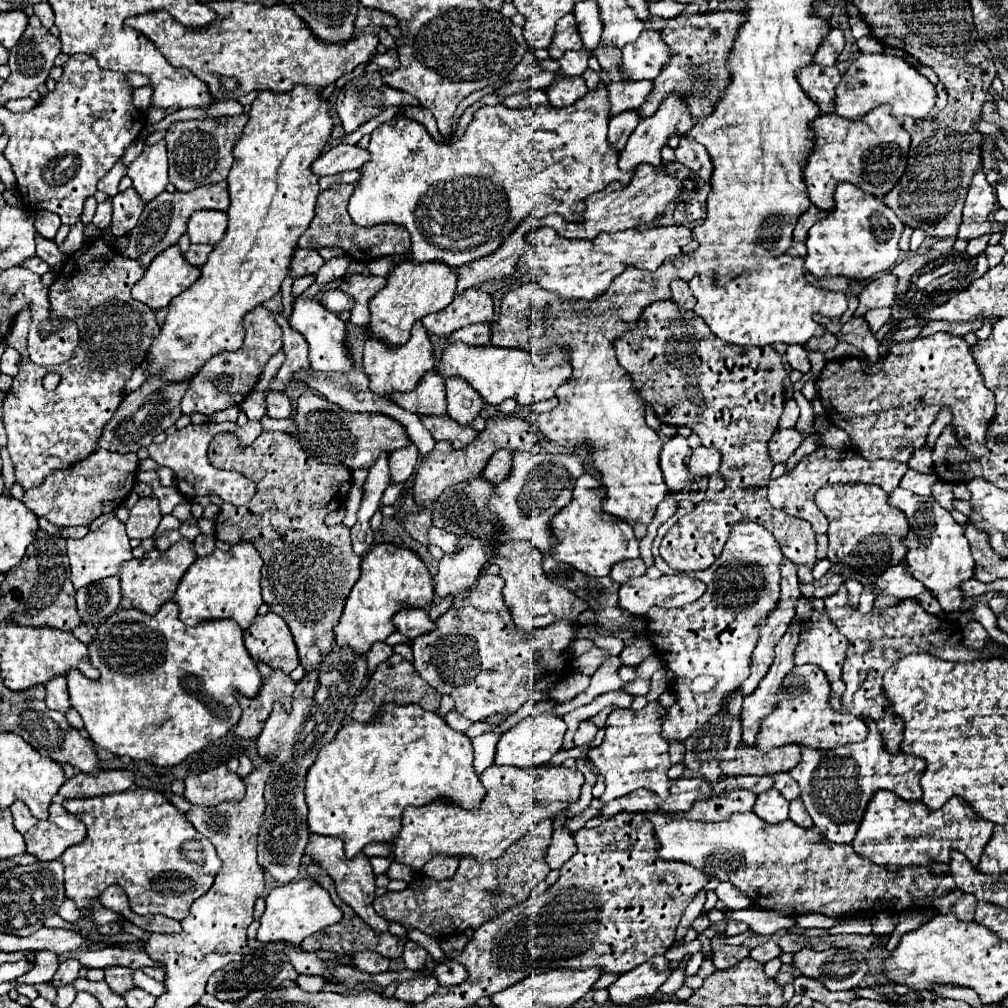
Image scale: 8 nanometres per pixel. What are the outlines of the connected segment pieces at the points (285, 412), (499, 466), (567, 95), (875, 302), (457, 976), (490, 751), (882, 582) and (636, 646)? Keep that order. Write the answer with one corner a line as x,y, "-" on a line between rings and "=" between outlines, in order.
269,394
265,398
267,402
267,416
271,418
289,418
291,412
293,412
293,406
291,406
291,400
287,394
=
497,450
491,458
489,458
489,462
487,462
487,466
483,468
483,478
485,480
489,480
491,484
497,484
497,482
501,482
505,476
507,476
507,472
509,472
509,464
511,464
511,452
509,450
=
557,76
557,80
547,88
547,96
549,96
549,104
551,106
569,106
575,100
579,100
581,96
585,96
587,86
583,82
581,76
=
885,272
879,278
871,280
859,296
859,308
855,310
855,314
863,316
871,308
891,306
895,300
895,288
897,288
897,276
893,276
891,272
=
445,960
445,962
437,964
435,976
437,976
441,986
455,986
455,984
461,984
467,978
467,970
459,962
=
485,732
477,738
473,738
473,748
475,748
475,768
477,774
481,774
485,768
489,768
493,764
495,758
495,744
499,740
501,734
497,732
=
899,562
897,566
889,566
875,582
875,592
883,592
889,596
897,596
897,598
915,598
923,592
927,592
927,588
923,586
923,582
919,582
917,578
913,578
913,574
909,572
907,562
=
637,638
631,646
623,648
623,652
619,654
619,660
623,662
623,666
635,668
637,664
641,664
651,654
653,654
653,646
649,644
649,640
647,638

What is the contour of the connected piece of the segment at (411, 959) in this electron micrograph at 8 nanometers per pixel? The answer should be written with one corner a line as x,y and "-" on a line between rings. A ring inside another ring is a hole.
407,940
405,950
403,950
403,962
405,962
405,966
407,966
409,970
419,970
419,968
423,968
425,958
427,958
425,948
421,948
419,944

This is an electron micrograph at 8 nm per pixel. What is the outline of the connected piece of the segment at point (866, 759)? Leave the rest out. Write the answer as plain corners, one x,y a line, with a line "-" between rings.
867,720
869,736
861,744
845,744
833,750
803,748
799,764
791,770
801,788
801,800
813,818
819,832
835,844
851,844
859,828
861,816
867,808
869,796
877,790
893,790
905,800
921,800
921,776
925,772
925,760
907,752
891,754
881,738
881,732
873,720

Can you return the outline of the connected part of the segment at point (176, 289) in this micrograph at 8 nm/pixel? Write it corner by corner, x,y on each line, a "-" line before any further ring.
175,244
153,258
143,278
133,286
131,292
135,300
141,300
153,310
159,310
169,306
169,302
187,290
197,278
199,268
189,264

